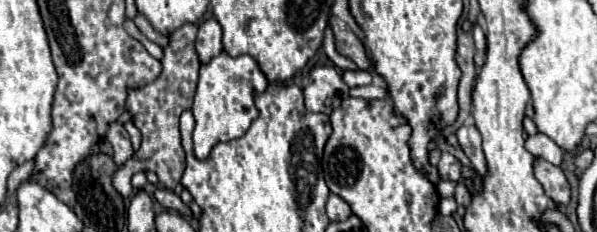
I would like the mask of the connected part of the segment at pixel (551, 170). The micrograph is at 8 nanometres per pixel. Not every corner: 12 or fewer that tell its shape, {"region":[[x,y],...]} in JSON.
{"region":[[546,159],[534,161],[534,175],[556,205],[570,203],[562,169]]}

